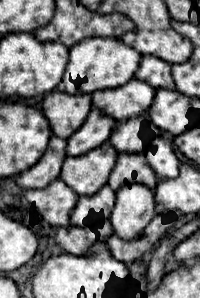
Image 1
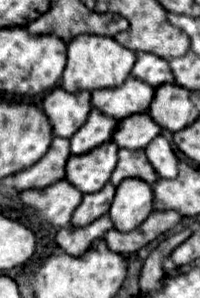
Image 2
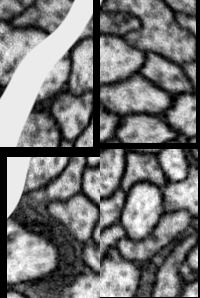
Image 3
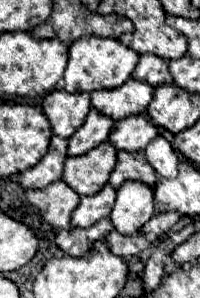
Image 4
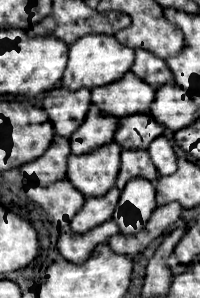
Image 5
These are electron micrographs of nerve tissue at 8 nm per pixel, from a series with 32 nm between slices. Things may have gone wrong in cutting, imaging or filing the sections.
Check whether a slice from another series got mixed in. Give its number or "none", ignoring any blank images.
none

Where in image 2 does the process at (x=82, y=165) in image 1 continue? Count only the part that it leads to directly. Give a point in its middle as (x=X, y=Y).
(x=92, y=172)

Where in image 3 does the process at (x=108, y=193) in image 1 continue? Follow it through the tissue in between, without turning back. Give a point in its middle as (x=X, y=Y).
(x=103, y=214)

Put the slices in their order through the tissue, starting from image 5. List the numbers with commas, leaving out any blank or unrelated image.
5, 3, 2, 4, 1

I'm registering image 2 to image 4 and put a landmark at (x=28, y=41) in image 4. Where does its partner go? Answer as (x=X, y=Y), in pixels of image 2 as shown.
(x=26, y=37)

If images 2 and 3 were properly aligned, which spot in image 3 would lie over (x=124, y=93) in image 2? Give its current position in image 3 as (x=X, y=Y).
(x=127, y=90)

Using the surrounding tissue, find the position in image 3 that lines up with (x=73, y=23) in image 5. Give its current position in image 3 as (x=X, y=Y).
(x=57, y=15)

